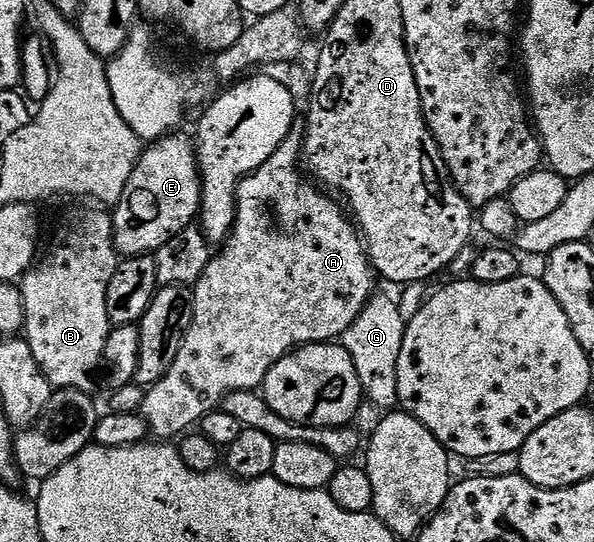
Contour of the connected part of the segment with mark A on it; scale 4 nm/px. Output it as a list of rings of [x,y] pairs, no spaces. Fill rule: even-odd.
[[[291,138],[285,140],[274,151],[272,158],[268,158],[268,162],[264,162],[264,166],[250,172],[239,182],[238,189],[234,192],[234,225],[230,235],[221,245],[221,248],[223,247],[222,253],[219,256],[217,253],[211,259],[210,265],[206,267],[202,277],[192,285],[194,313],[192,314],[190,329],[187,330],[182,345],[179,346],[179,352],[176,354],[171,368],[162,378],[146,388],[146,397],[142,403],[140,414],[146,420],[147,429],[153,435],[154,432],[158,435],[155,437],[181,437],[183,434],[189,433],[201,421],[204,414],[215,411],[228,393],[252,392],[261,389],[265,385],[266,375],[270,373],[275,362],[282,360],[299,346],[337,341],[356,322],[357,316],[364,310],[370,298],[375,295],[374,280],[376,281],[376,273],[370,267],[370,257],[366,255],[364,241],[353,219],[348,215],[347,209],[333,195],[319,190],[313,183],[305,182],[306,184],[302,184],[301,175],[303,176],[300,171],[300,144],[297,139]]]

